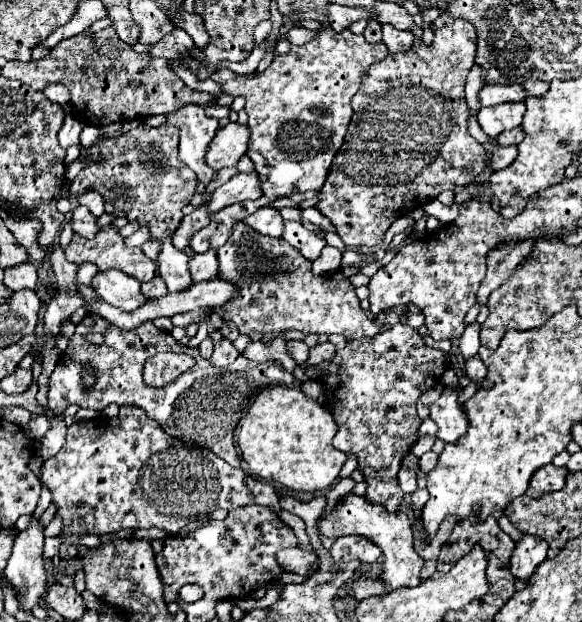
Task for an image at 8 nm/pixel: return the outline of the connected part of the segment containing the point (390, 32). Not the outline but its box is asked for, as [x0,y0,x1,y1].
[383,26,413,52]

